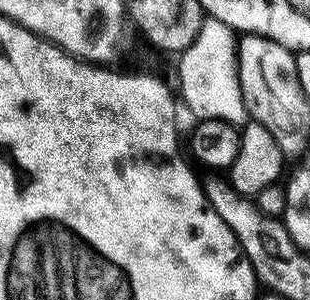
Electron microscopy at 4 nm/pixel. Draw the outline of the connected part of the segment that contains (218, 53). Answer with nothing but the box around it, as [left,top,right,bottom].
[177,17,250,128]

